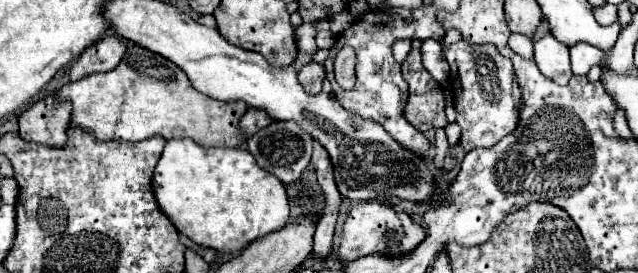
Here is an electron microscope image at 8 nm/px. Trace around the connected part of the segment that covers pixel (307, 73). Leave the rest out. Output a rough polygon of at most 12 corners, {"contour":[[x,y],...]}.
{"contour":[[309,62],[299,70],[307,92],[321,92],[325,68]]}

